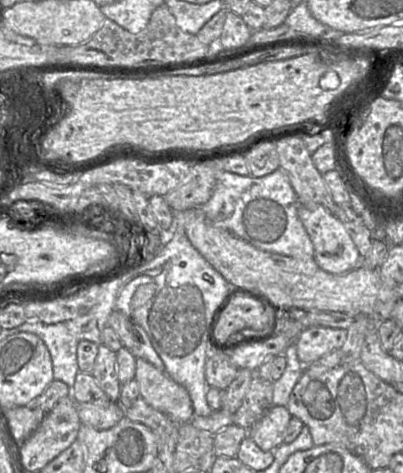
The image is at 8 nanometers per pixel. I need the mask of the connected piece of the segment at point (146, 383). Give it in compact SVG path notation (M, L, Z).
M137 358L134 379L139 384L140 397L174 422L187 423L195 416L186 388L172 380L164 370L145 359Z

